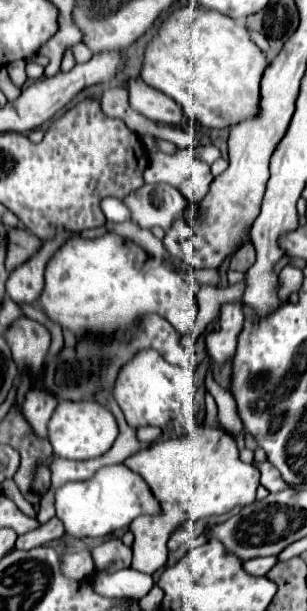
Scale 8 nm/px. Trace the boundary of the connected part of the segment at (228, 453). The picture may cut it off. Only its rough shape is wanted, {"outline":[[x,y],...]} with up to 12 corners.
{"outline":[[228,434],[158,442],[124,464],[162,514],[140,516],[132,568],[154,574],[190,520],[252,504],[259,470]]}

